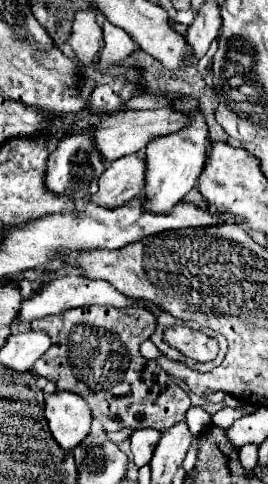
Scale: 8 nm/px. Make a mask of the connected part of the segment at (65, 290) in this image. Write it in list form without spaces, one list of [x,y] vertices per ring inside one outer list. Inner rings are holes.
[[[66,276],[60,280],[50,280],[48,284],[44,284],[44,288],[40,288],[38,292],[34,292],[32,296],[22,300],[22,308],[18,312],[18,320],[20,322],[34,322],[46,316],[54,316],[54,314],[62,314],[64,310],[70,308],[78,308],[78,306],[92,306],[92,304],[102,304],[102,306],[116,306],[116,308],[124,308],[124,306],[146,306],[144,300],[132,300],[126,298],[124,294],[120,294],[118,290],[114,290],[112,284],[104,282],[104,280],[90,280],[86,276]]]

